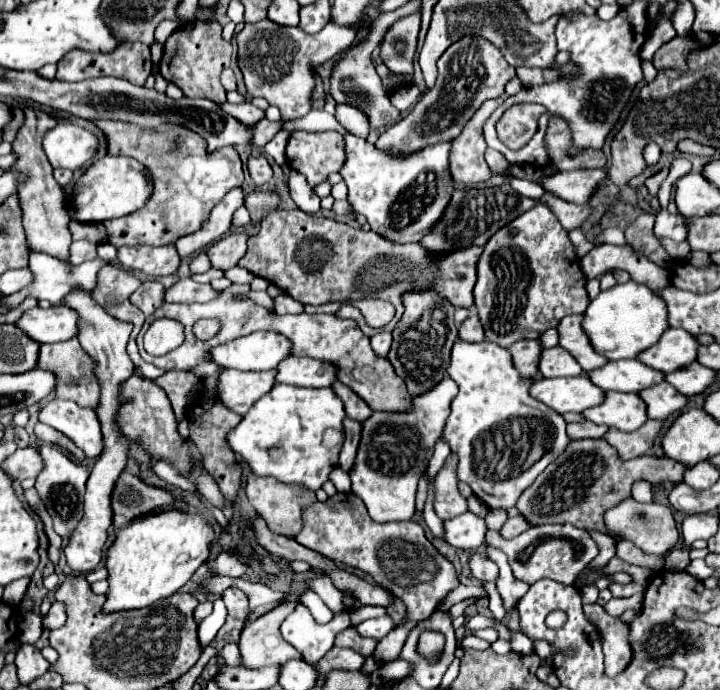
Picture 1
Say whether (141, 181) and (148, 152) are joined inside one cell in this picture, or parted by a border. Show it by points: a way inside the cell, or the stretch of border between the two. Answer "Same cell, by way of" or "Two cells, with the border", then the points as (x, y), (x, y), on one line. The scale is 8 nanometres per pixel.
Two cells, with the border (124, 217), (143, 209), (150, 200), (150, 197), (153, 197), (153, 177), (149, 169), (133, 157), (108, 154)

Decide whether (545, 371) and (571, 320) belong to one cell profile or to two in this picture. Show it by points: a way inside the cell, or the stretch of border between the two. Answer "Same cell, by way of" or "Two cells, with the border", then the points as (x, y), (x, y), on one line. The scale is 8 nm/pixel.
Two cells, with the border (559, 346), (573, 354), (585, 372)

